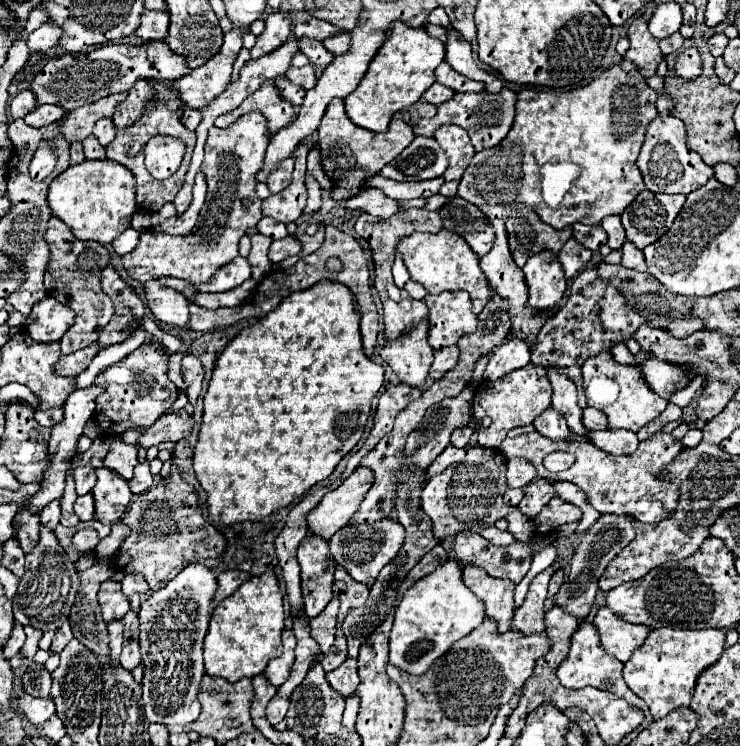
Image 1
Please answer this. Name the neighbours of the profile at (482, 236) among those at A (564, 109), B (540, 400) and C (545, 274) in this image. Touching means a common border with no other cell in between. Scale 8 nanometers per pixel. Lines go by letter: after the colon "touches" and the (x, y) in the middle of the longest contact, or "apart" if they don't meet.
A: touches (486, 217)
B: apart
C: apart

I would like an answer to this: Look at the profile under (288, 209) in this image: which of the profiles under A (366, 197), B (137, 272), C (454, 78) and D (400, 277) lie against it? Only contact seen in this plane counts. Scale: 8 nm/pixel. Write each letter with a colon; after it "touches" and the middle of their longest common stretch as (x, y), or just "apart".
A: apart
B: touches (261, 208)
C: apart
D: apart

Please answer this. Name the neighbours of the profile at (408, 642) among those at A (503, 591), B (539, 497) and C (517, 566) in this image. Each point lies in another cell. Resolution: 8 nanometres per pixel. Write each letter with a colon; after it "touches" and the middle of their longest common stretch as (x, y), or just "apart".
A: touches (473, 592)
B: apart
C: touches (457, 561)

